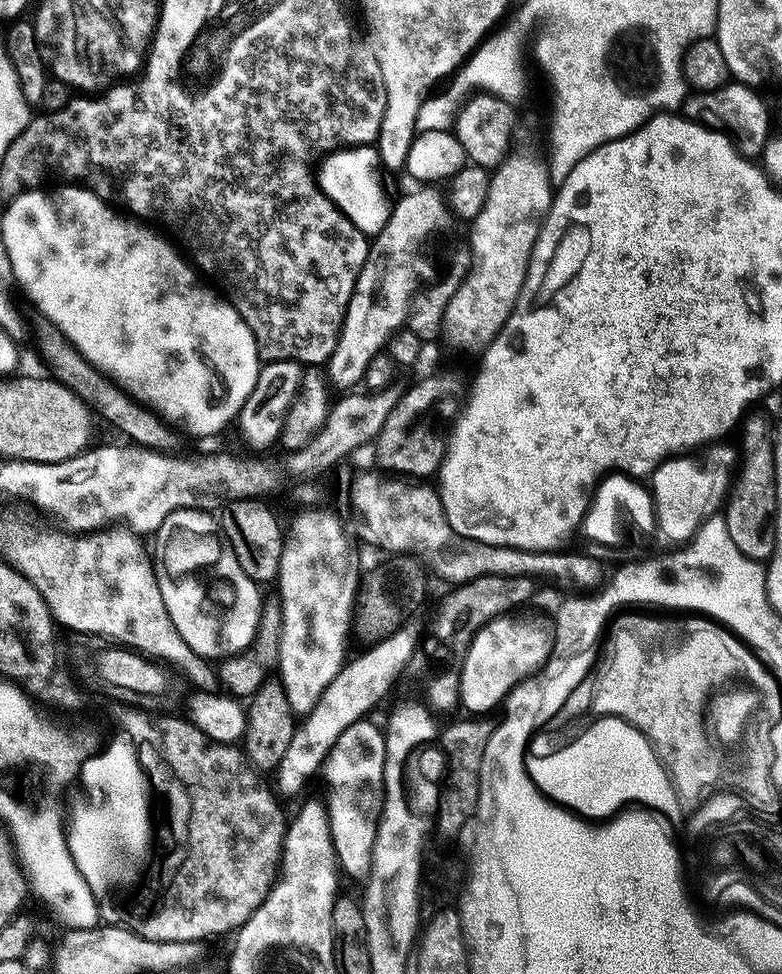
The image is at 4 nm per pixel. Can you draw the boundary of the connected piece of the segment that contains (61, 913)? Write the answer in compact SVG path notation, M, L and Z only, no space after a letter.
M45 813L32 818L27 816L23 823L22 826L12 826L10 832L14 837L18 863L24 869L34 896L65 924L65 929L97 927L101 923L100 916L96 913L98 899L94 893L90 896L86 894L85 879L79 880L77 867L68 864L68 851L64 851L60 845L61 823Z

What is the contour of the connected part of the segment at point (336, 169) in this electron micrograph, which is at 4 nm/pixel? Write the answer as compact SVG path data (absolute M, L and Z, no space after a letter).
M372 146L337 150L323 159L324 166L318 170L320 188L358 226L358 230L374 238L386 226L392 214L393 201L384 193L384 180L380 177L382 163L380 154Z

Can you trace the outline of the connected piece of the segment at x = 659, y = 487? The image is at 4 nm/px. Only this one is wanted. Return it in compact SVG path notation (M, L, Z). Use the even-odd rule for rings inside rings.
M718 444L709 449L711 452L708 464L704 466L692 460L693 457L690 456L669 457L650 477L657 529L674 541L674 544L684 544L692 539L697 529L719 511L727 497L736 454L733 449L731 451L722 445Z

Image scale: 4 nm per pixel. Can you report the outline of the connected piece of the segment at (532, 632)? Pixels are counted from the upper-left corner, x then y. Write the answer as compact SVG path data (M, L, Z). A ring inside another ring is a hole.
M505 614L482 626L470 642L468 651L459 665L460 699L465 713L488 714L491 708L505 703L508 695L521 682L544 667L550 658L553 644L553 629L540 620L519 620L516 614Z

